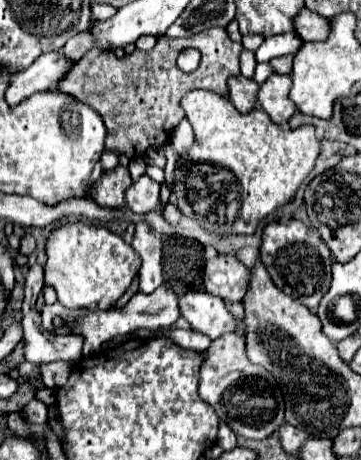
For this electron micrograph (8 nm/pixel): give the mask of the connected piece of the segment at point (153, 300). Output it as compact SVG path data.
M160 285L154 293L146 295L146 293L136 293L124 309L110 309L110 311L66 311L66 307L62 307L58 301L52 305L44 305L42 307L42 325L46 331L54 331L52 319L60 315L66 321L66 331L70 333L80 333L84 337L84 355L90 357L94 353L98 353L100 345L104 341L110 341L118 335L126 335L132 333L136 329L164 329L174 325L180 319L180 307L178 307L178 297L172 289L168 289L166 285Z

